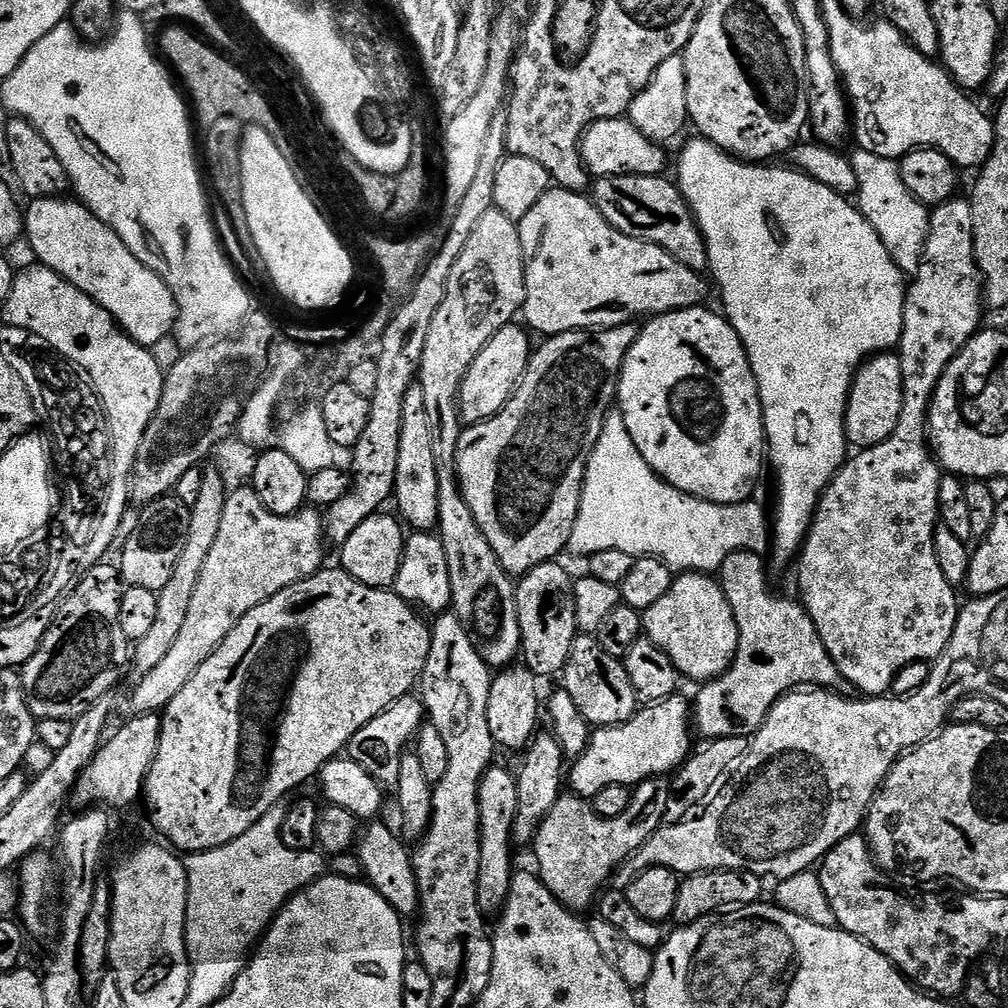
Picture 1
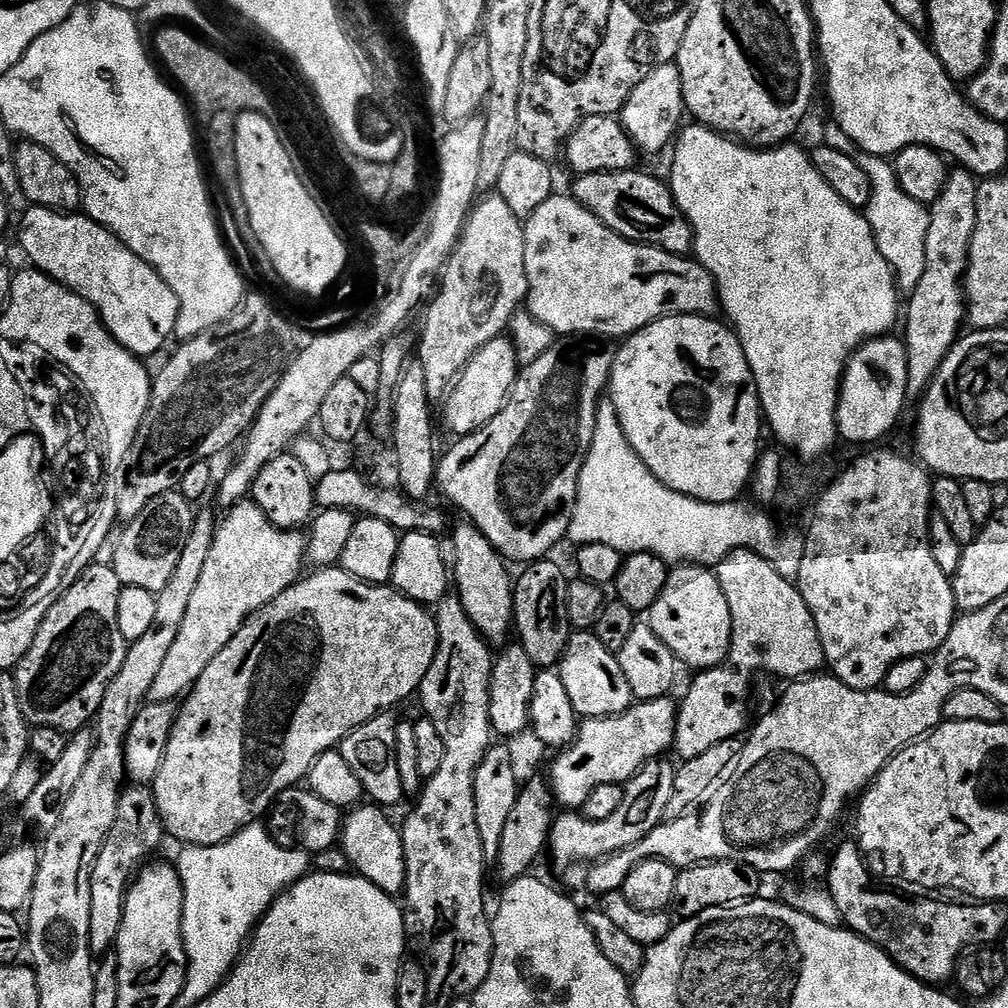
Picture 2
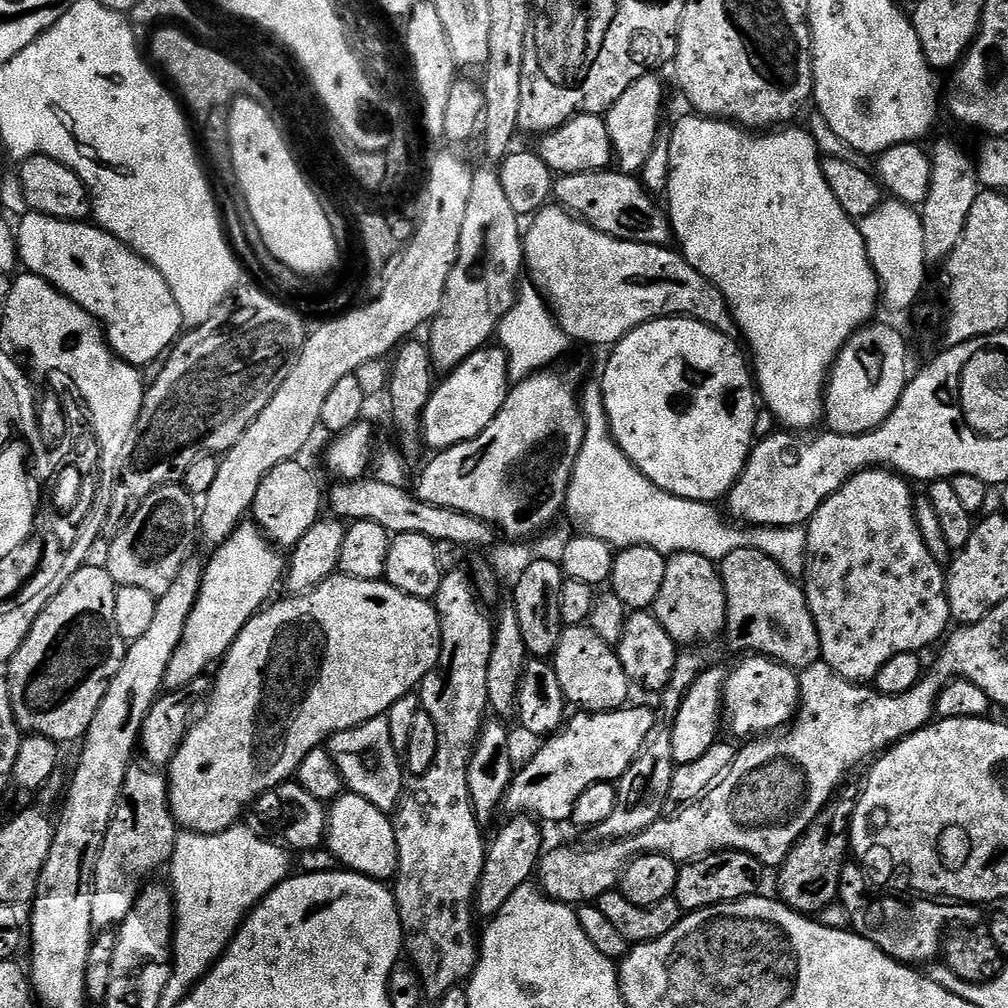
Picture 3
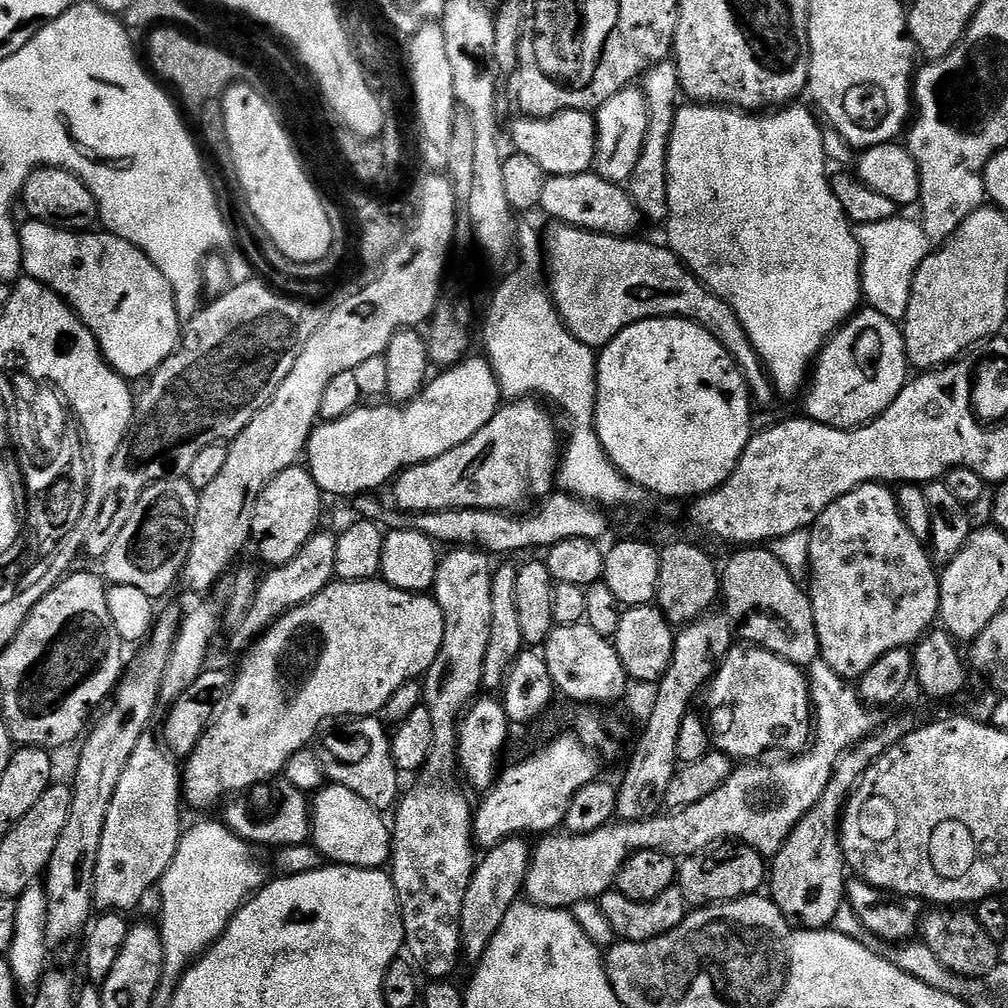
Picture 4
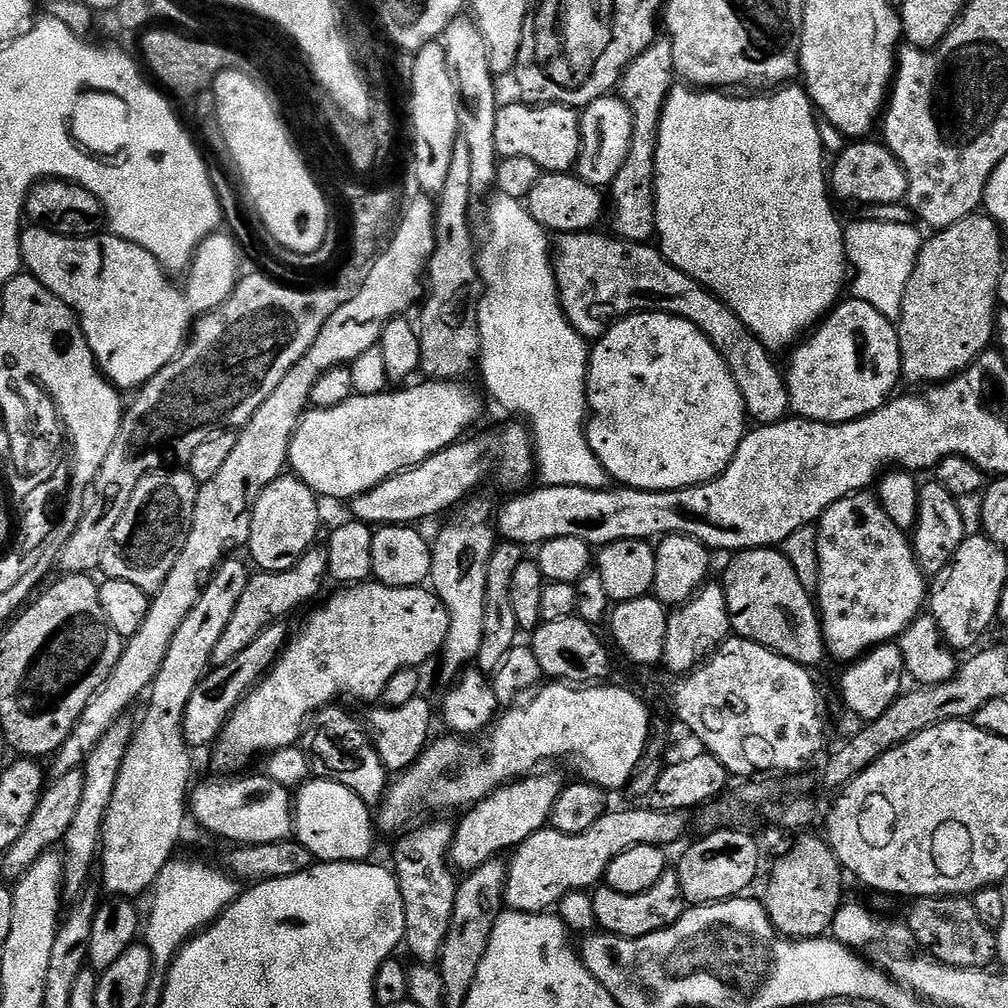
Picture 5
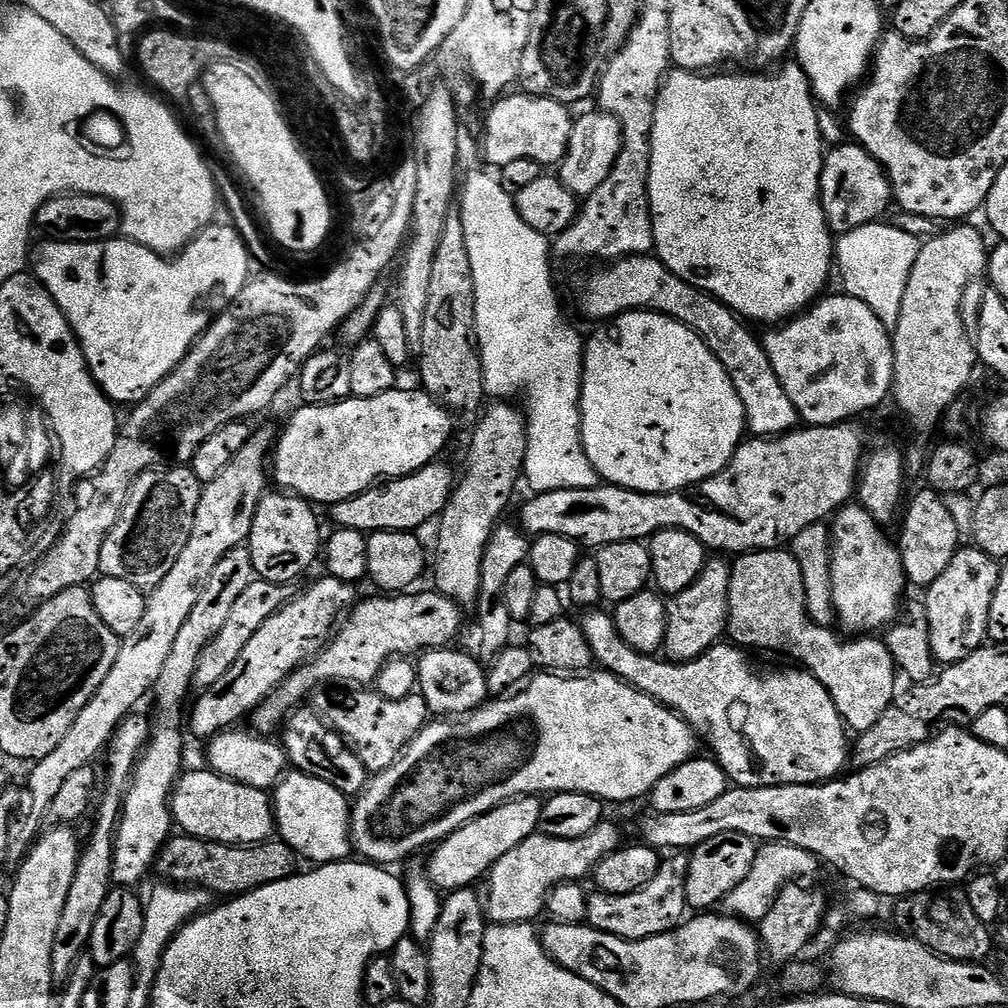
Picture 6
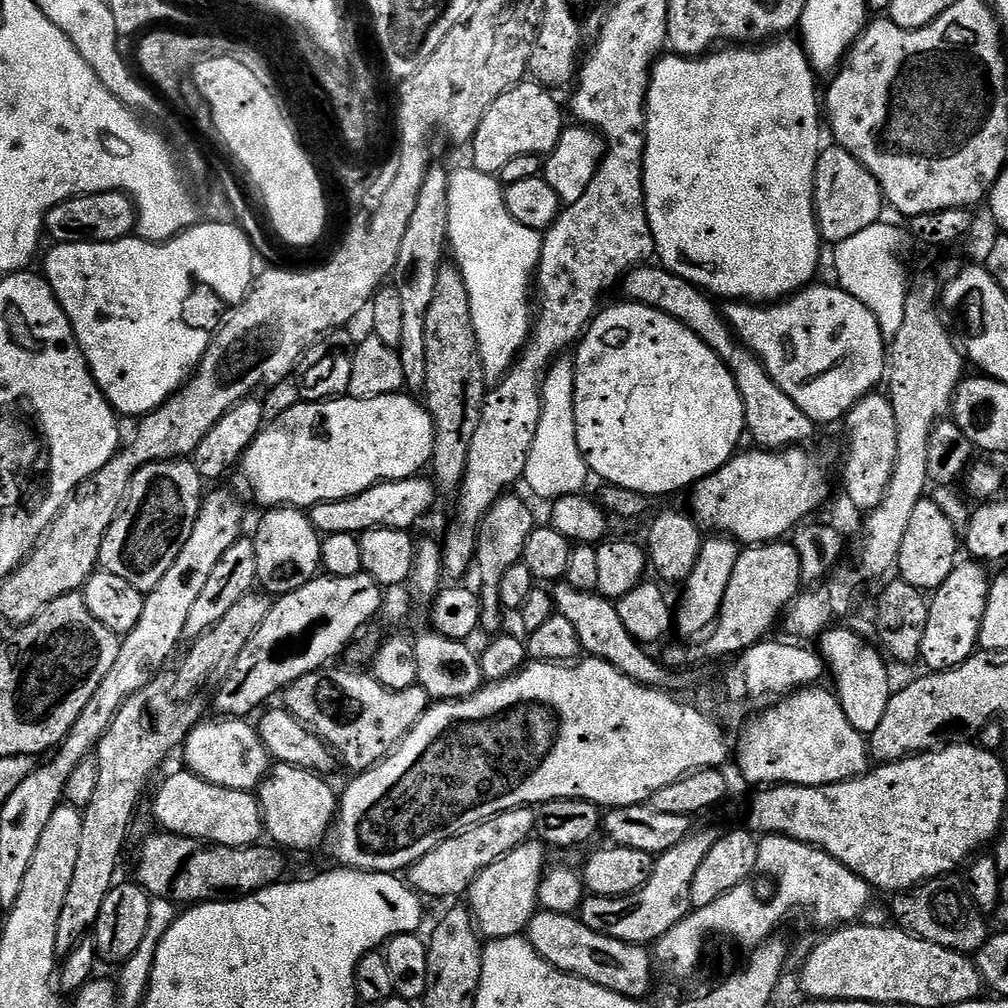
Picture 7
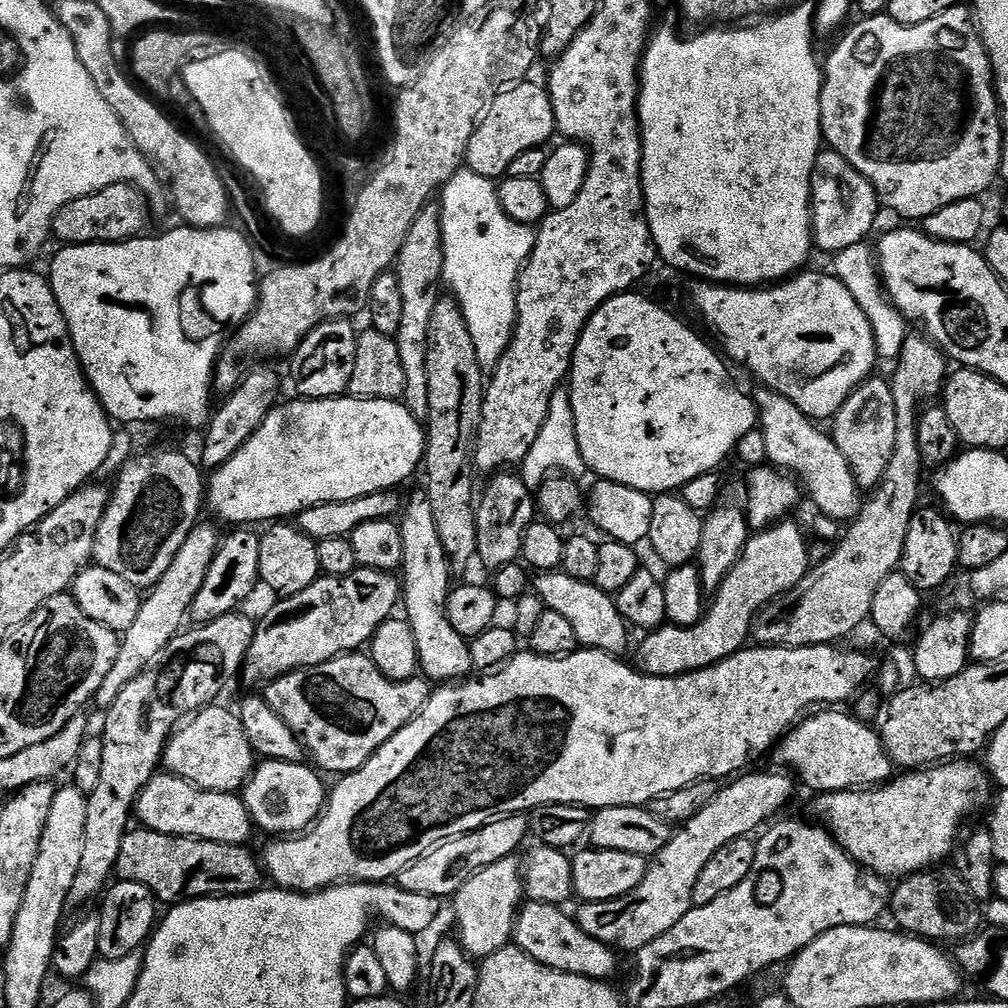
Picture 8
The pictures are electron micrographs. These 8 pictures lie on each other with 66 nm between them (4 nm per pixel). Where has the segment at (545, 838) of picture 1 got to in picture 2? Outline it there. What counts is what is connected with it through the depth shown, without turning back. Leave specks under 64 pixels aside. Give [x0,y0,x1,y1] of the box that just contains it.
[548,758,677,868]

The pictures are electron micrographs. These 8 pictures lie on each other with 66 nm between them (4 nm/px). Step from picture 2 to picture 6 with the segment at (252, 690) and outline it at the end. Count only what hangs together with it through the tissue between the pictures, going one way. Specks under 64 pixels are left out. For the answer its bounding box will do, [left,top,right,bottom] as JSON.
[255,591,464,734]

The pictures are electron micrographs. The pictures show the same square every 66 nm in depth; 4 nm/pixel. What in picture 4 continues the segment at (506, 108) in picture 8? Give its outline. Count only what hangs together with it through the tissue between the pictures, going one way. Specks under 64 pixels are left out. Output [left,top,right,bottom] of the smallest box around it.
[512,110,596,176]

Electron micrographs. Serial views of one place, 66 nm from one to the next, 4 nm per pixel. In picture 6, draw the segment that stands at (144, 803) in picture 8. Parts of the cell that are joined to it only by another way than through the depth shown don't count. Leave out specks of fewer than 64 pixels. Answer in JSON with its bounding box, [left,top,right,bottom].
[172,770,276,844]

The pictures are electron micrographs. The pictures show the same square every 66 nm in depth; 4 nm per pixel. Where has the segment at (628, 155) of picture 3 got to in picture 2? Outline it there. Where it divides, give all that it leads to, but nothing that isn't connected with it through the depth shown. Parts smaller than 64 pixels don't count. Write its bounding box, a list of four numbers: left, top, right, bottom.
[622,63,685,153]

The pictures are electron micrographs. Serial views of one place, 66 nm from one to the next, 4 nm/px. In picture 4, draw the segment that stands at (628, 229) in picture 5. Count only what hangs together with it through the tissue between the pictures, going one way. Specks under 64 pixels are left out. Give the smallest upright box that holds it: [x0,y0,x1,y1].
[626,59,682,222]

